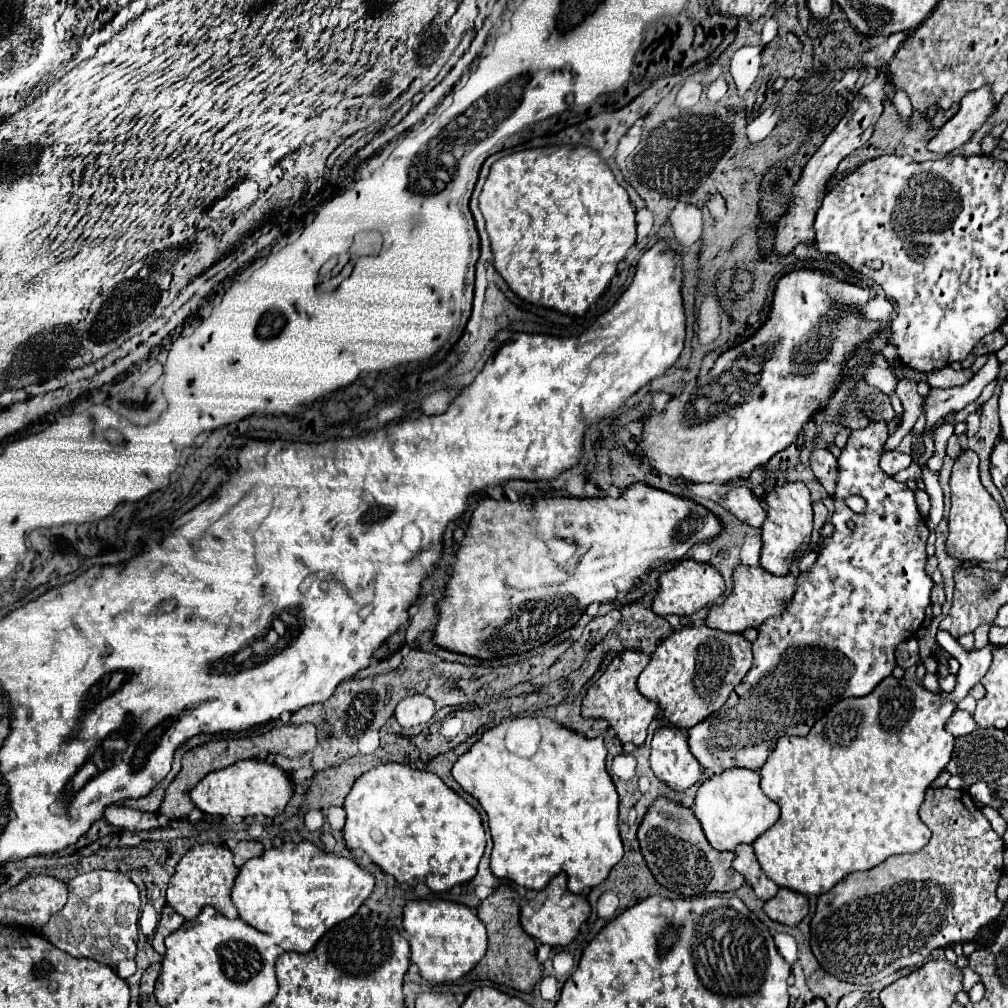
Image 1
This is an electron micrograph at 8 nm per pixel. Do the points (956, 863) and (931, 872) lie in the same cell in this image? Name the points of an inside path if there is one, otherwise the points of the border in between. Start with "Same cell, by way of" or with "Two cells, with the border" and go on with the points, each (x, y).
Same cell, by way of (948, 880)

